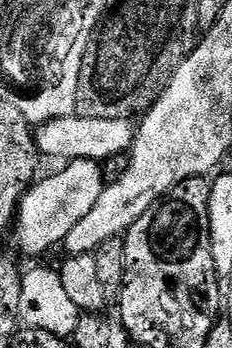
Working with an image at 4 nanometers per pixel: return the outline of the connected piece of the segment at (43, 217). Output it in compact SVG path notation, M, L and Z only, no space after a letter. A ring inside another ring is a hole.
M72 161L63 164L59 173L39 180L26 190L26 196L18 207L16 214L16 233L18 229L18 245L34 257L37 253L46 253L53 245L61 246L65 242L68 231L96 207L96 199L100 199L104 188L102 165L96 161Z

